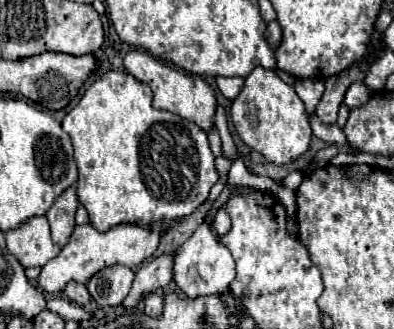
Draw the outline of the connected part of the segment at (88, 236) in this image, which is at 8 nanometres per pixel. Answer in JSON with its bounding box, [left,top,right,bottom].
[37,223,163,293]

